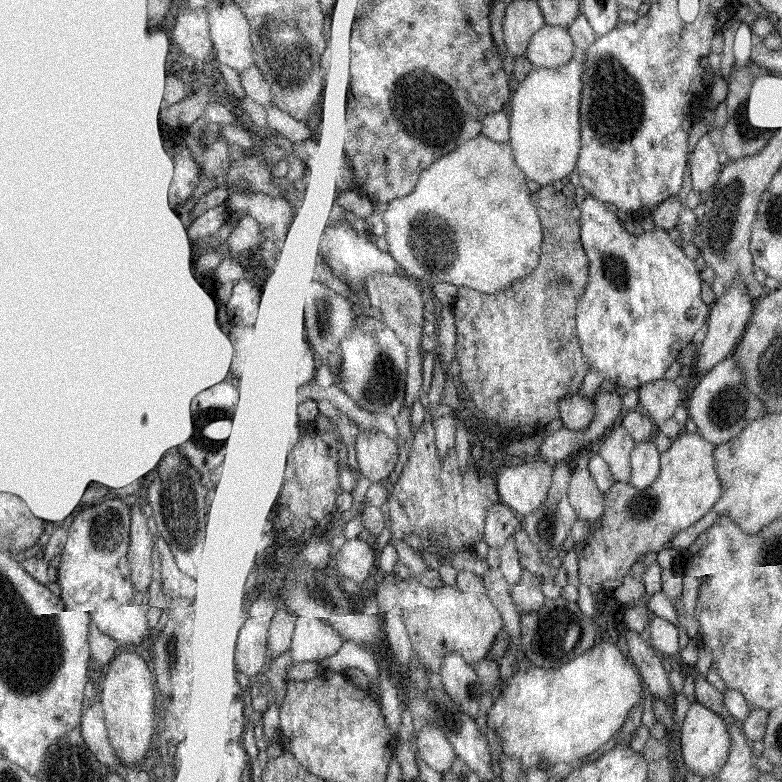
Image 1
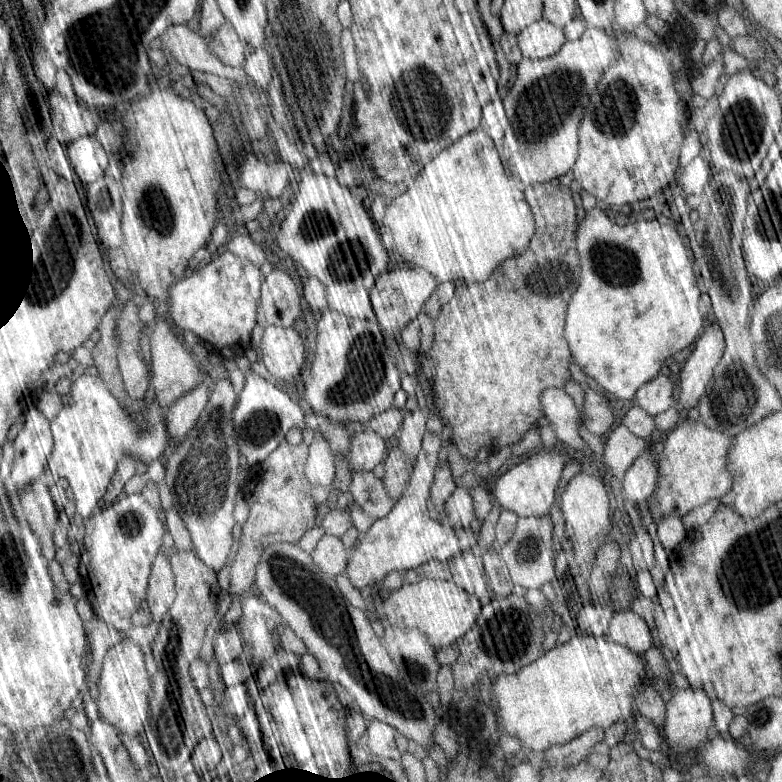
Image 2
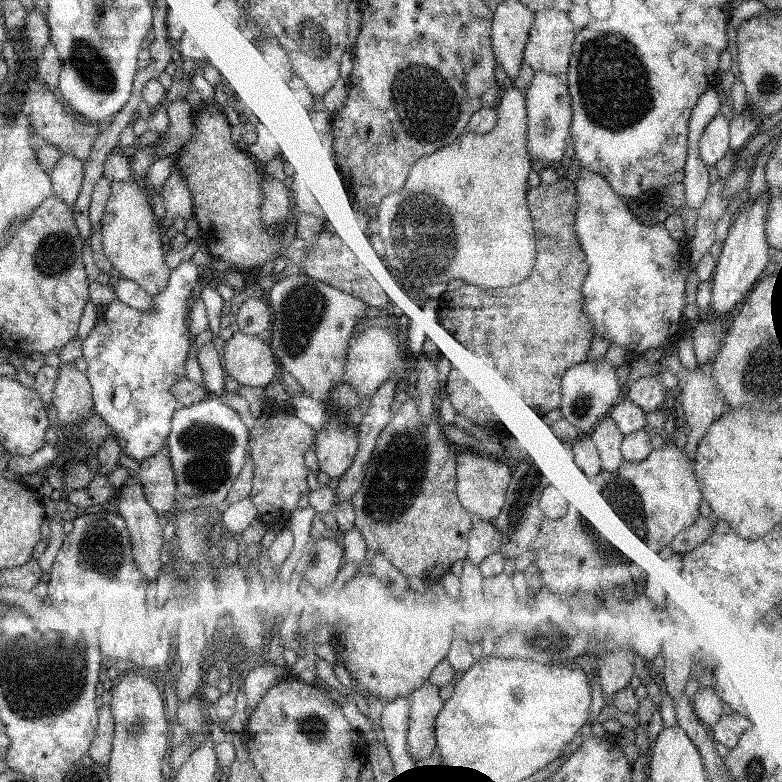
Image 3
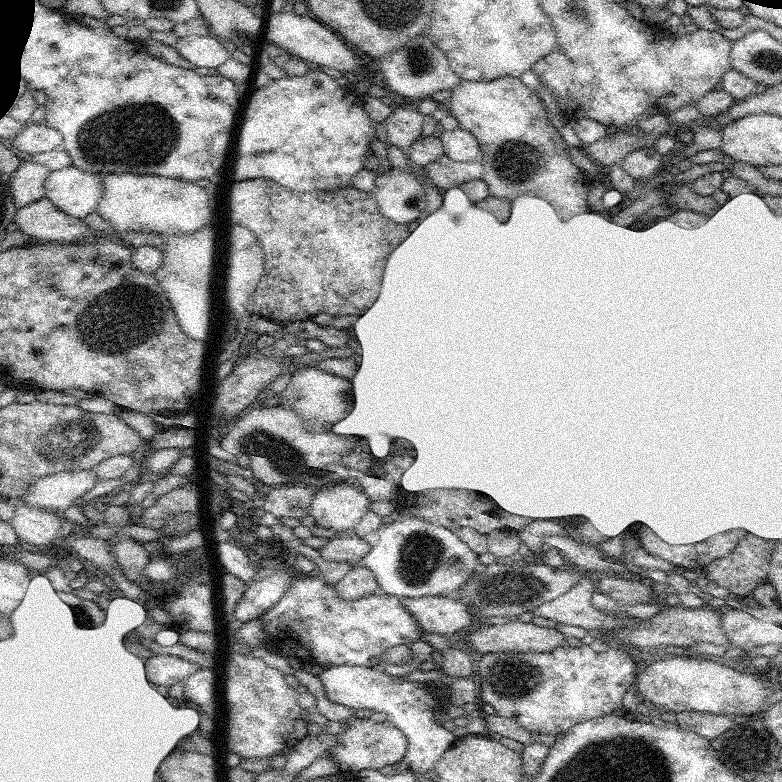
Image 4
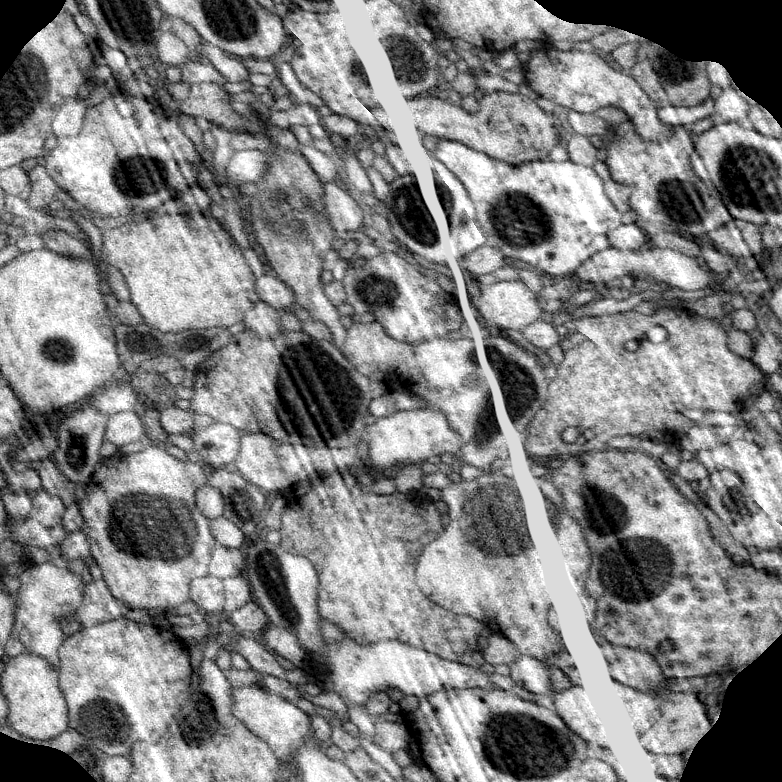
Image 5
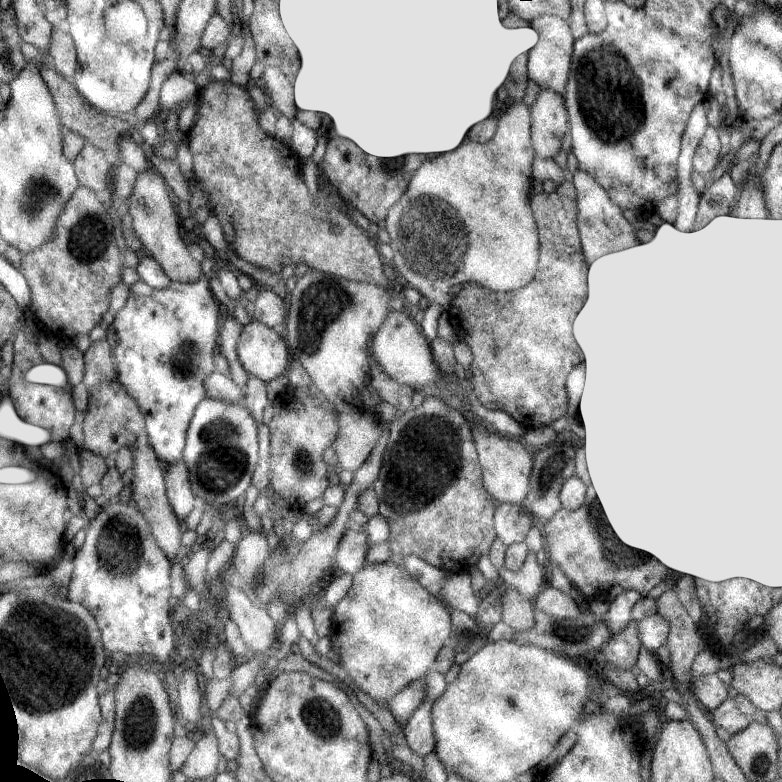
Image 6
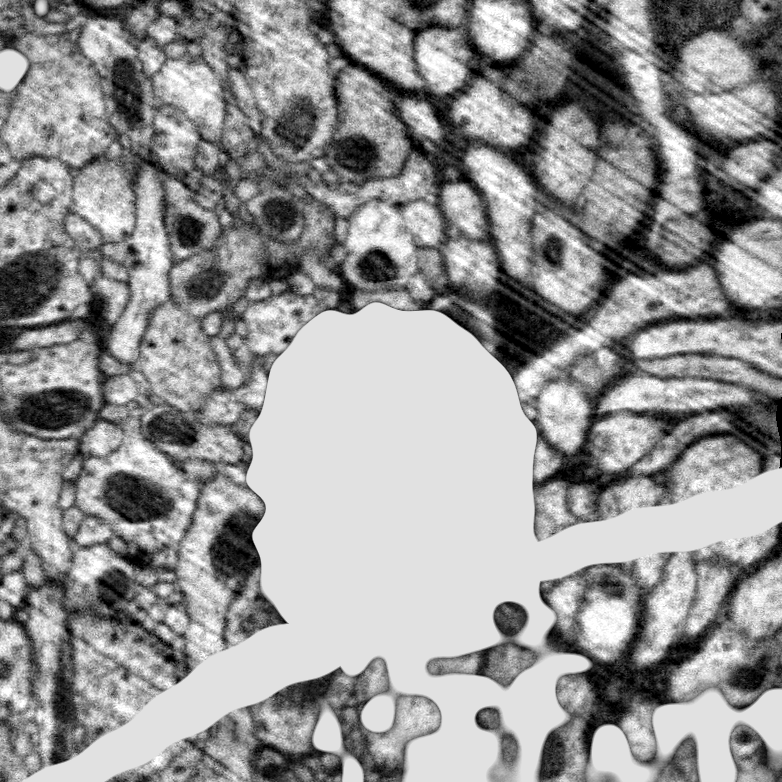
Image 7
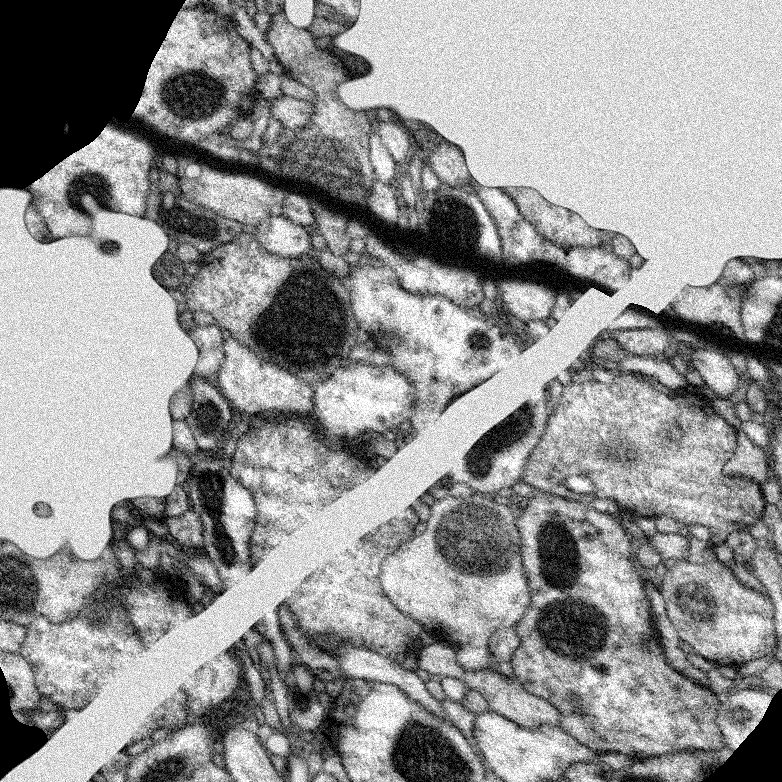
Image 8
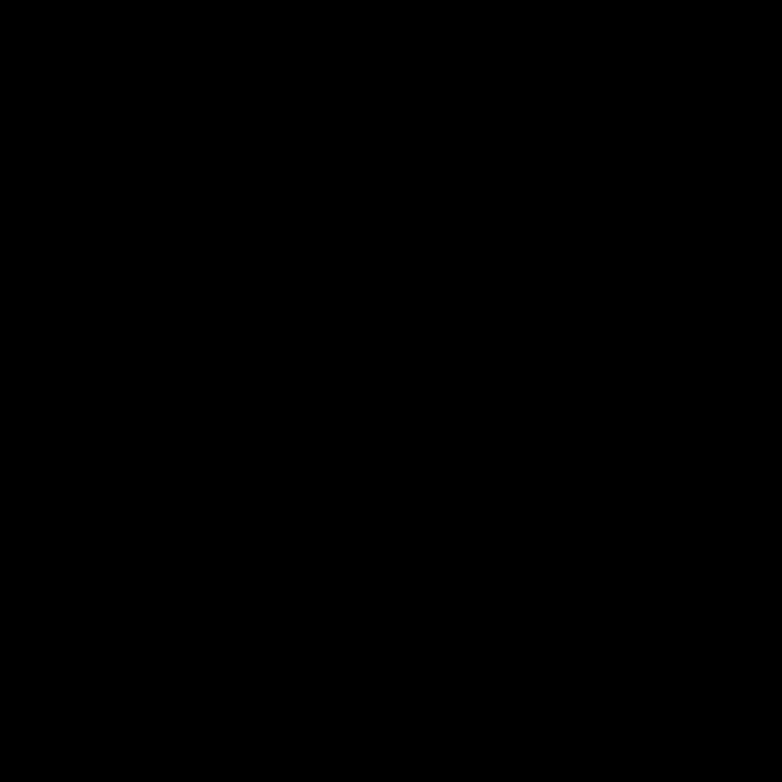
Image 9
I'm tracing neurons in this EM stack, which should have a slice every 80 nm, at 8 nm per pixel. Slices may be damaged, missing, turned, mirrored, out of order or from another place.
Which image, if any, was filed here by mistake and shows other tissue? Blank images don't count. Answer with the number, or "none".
7

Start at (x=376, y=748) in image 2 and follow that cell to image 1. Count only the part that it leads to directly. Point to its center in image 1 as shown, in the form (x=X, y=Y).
(x=435, y=748)

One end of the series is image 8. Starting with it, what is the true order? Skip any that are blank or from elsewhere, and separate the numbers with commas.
8, 5, 6, 3, 4, 1, 2

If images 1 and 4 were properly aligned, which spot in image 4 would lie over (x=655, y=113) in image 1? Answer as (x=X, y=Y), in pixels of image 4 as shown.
(x=149, y=94)

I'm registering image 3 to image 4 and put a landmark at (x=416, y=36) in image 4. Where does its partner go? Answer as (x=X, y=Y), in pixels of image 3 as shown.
(x=739, y=394)

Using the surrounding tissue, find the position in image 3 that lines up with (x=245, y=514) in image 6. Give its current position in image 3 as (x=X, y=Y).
(x=226, y=521)

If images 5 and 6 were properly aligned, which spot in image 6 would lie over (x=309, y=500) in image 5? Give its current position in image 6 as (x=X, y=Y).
(x=516, y=411)

